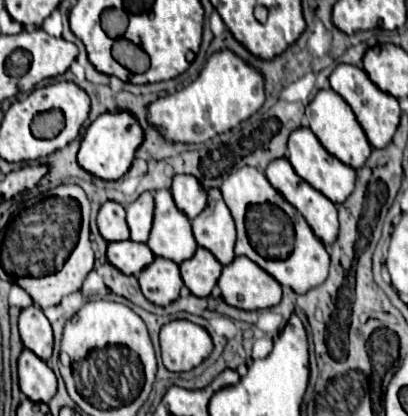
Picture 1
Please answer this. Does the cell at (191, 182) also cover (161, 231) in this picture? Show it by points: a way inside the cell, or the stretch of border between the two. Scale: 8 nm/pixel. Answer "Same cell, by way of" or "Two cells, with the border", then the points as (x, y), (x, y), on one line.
Two cells, with the border (170, 190), (176, 207), (191, 222)

